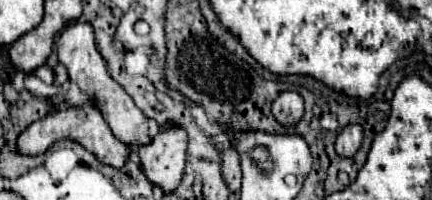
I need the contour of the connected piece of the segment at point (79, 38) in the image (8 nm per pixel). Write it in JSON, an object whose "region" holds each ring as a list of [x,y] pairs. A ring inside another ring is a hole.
{"region":[[[72,22],[66,26],[66,30],[60,34],[58,42],[56,42],[56,50],[58,50],[58,60],[66,66],[70,82],[78,84],[78,88],[90,98],[90,102],[102,112],[106,114],[104,120],[108,122],[110,130],[114,132],[114,136],[132,146],[144,146],[150,142],[148,136],[148,118],[136,108],[136,104],[132,102],[132,98],[126,94],[126,90],[114,82],[106,70],[106,62],[100,56],[100,52],[96,50],[96,42],[94,42],[94,30],[90,24],[86,22]]]}

